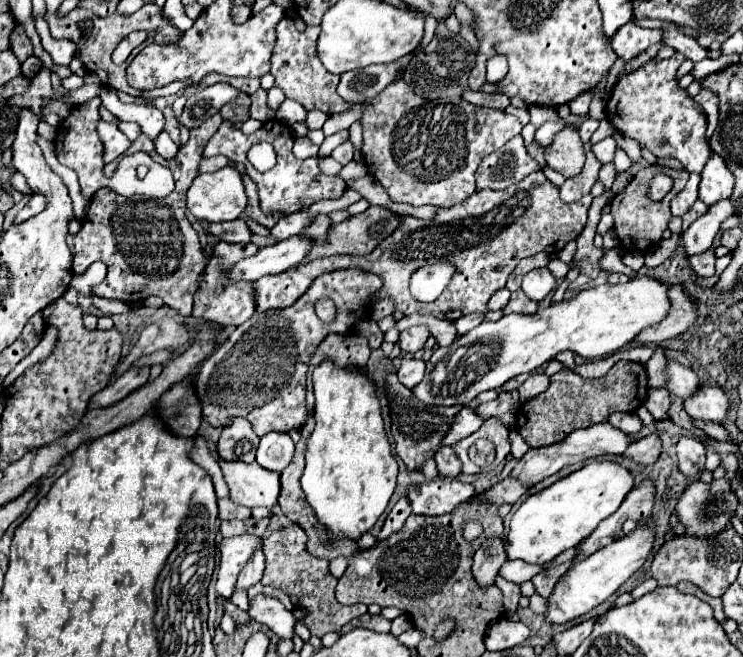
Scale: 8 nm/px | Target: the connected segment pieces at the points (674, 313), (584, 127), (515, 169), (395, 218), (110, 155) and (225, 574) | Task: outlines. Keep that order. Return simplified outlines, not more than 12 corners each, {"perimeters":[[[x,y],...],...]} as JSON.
{"perimeters":[[[681,285],[667,291],[671,311],[635,341],[659,345],[681,335],[697,319],[697,305]],[[585,119],[579,127],[581,141],[587,143],[599,121]],[[517,135],[479,163],[477,189],[507,189],[541,165]],[[383,207],[329,227],[303,263],[341,253],[369,255],[399,215]],[[103,119],[97,133],[103,143],[103,161],[123,155],[131,141],[117,125]],[[255,535],[221,541],[217,593],[229,599],[259,545]]]}

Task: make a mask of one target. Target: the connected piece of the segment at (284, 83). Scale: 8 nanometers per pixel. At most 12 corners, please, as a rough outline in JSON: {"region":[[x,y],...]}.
{"region":[[277,25],[271,75],[307,111],[343,113],[339,77],[317,57],[319,27]]}

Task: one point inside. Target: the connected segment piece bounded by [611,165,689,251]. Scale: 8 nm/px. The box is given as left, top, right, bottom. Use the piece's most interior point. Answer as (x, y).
(640, 223)

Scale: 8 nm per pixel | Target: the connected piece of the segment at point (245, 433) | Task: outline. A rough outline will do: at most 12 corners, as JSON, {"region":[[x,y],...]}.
{"region":[[247,419],[221,431],[217,453],[253,463],[259,437]]}

